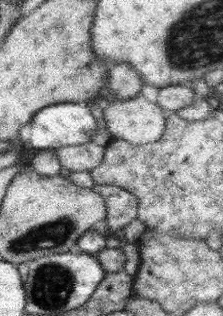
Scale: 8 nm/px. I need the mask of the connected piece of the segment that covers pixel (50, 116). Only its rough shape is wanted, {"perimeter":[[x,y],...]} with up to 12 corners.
{"perimeter":[[45,106],[33,116],[29,146],[60,149],[91,142],[91,107]]}

